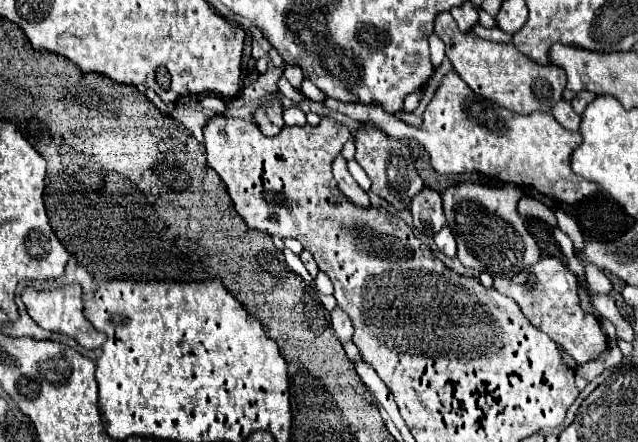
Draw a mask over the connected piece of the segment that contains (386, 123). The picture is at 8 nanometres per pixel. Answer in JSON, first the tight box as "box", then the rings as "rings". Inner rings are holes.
{"box":[323,71,601,205],"rings":[[[455,71],[443,77],[441,87],[435,91],[431,103],[427,105],[423,113],[423,123],[419,127],[397,119],[379,106],[345,103],[337,99],[325,99],[323,105],[329,109],[337,109],[357,121],[373,121],[395,138],[419,141],[427,149],[431,157],[431,167],[437,173],[459,175],[477,171],[489,177],[497,177],[505,183],[513,183],[517,187],[533,187],[553,199],[555,205],[575,205],[581,199],[601,191],[597,183],[577,177],[569,165],[573,149],[581,143],[579,133],[561,127],[551,113],[511,113],[495,105],[493,101],[475,95]]]}

